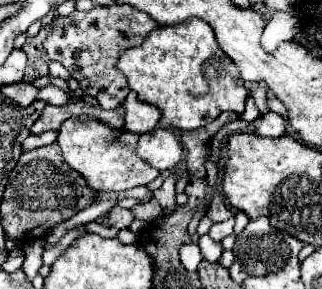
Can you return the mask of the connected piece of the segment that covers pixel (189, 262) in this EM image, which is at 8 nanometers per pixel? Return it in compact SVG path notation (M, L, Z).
M185 244L185 246L181 246L179 248L179 260L181 260L181 264L185 266L185 270L189 270L189 272L197 272L197 266L199 266L199 262L203 260L203 256L199 254L199 246L197 244Z

